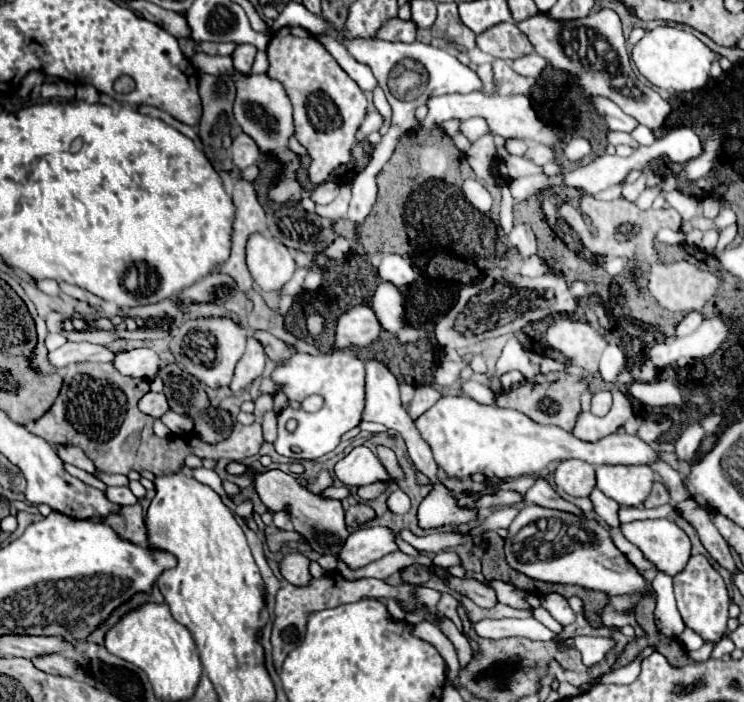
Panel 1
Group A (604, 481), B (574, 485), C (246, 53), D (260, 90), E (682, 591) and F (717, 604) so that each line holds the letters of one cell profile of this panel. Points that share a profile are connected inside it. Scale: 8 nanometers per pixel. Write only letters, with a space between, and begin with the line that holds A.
A
B
C
D
E F

